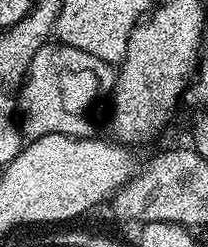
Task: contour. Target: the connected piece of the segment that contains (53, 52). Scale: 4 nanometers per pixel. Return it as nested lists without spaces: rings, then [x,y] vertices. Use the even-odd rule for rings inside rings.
[[[48,41],[30,62],[28,75],[17,97],[24,138],[39,140],[52,133],[88,138],[92,134],[89,109],[102,90],[112,92],[115,79],[116,72],[110,62],[60,41]]]

